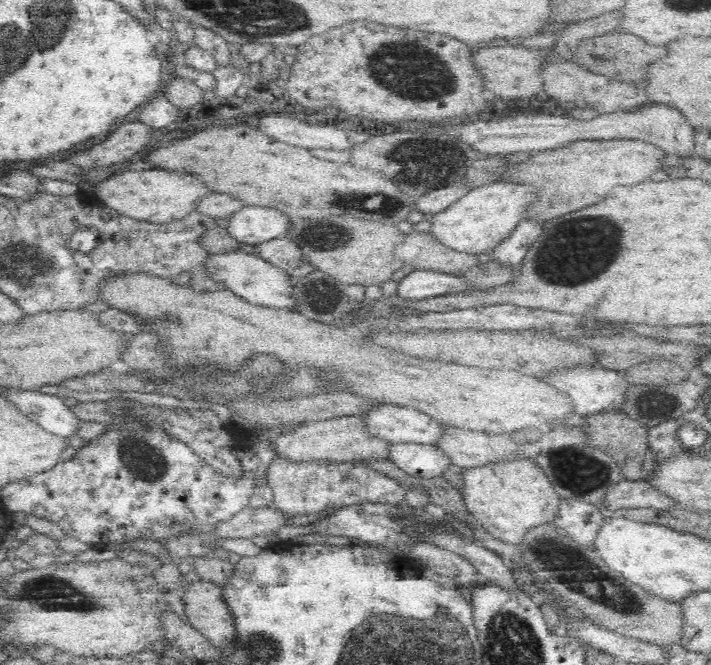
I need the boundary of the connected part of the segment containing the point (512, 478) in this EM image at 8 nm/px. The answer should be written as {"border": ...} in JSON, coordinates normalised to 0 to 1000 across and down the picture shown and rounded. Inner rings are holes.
{"border":[[[734,692],[731,698],[712,696],[699,698],[693,702],[679,701],[657,705],[654,713],[654,740],[651,743],[657,767],[695,811],[731,821],[737,818],[740,806],[751,794],[776,786],[774,782],[785,776],[790,752],[790,746],[783,743],[765,708],[759,707],[757,701],[751,701],[748,695],[743,695],[743,692]]]}

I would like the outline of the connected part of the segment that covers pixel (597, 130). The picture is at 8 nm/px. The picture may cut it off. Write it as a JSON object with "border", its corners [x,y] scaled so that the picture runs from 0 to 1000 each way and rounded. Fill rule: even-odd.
{"border":[[[934,156],[914,159],[900,168],[866,168],[866,171],[842,173],[833,180],[810,180],[799,177],[792,168],[785,168],[788,174],[729,174],[729,177],[707,177],[692,180],[692,183],[667,183],[653,189],[644,205],[650,205],[655,214],[661,214],[667,223],[672,223],[681,232],[712,232],[712,229],[737,229],[737,226],[776,226],[790,217],[807,214],[807,211],[855,211],[855,208],[900,208],[917,217],[931,220],[940,232],[968,238],[973,235],[970,229],[976,226],[976,195],[965,183],[954,165],[945,165]],[[920,192],[923,192],[923,208],[920,208]]]}

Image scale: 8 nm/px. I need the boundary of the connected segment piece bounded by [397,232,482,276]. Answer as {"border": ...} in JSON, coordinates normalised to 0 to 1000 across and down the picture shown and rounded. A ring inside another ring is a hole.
{"border":[[[606,349],[575,352],[558,373],[558,383],[585,405],[650,415],[678,397],[671,382],[639,376]]]}

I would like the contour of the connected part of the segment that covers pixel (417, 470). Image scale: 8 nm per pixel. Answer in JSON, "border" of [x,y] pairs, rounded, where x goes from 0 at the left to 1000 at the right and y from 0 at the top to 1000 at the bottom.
{"border":[[[553,666],[553,695],[570,710],[588,719],[613,719],[636,701],[637,692],[616,669]]]}

